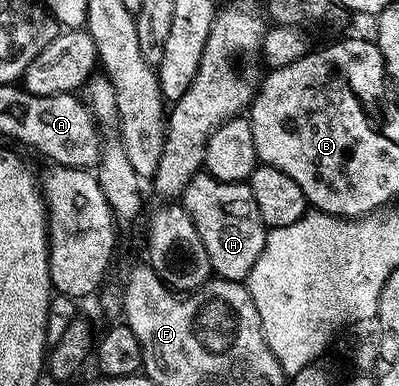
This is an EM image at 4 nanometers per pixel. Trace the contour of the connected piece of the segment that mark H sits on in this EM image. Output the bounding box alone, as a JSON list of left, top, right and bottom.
[182,174,266,281]

